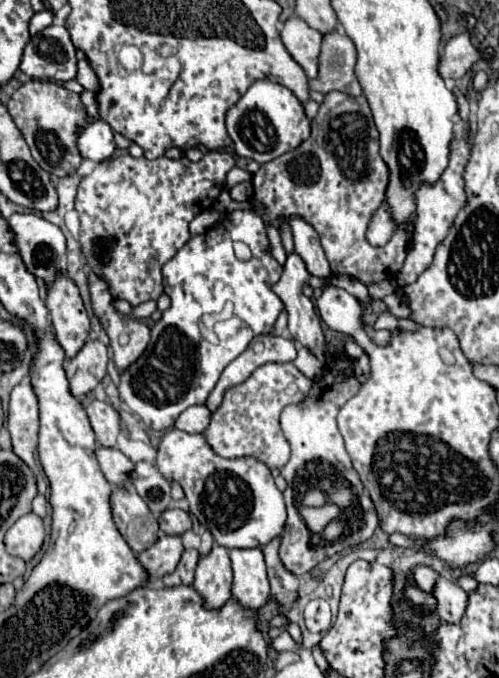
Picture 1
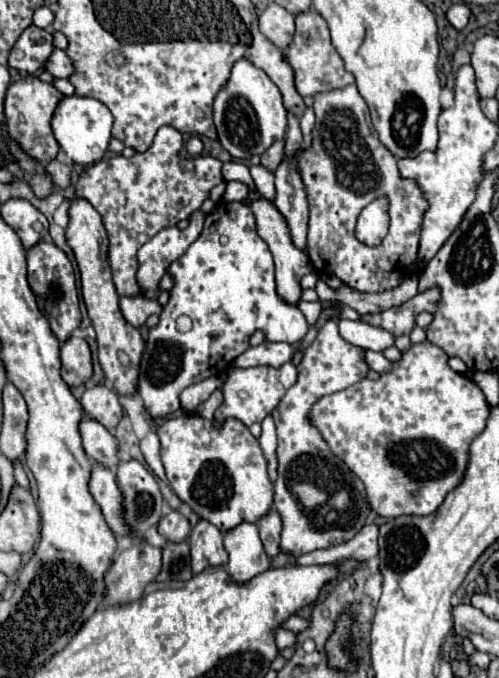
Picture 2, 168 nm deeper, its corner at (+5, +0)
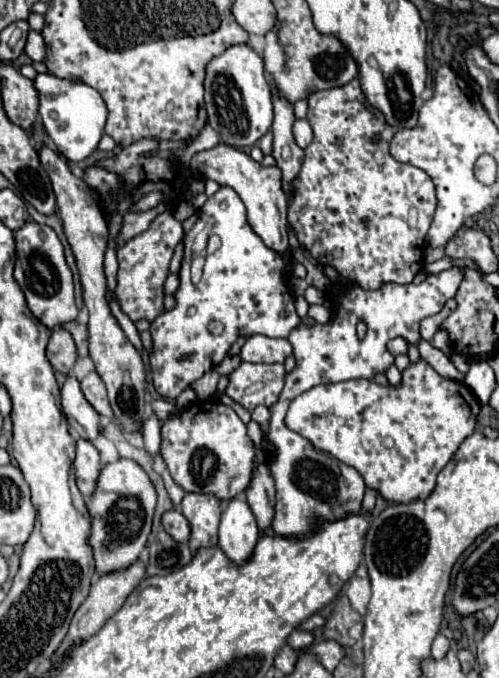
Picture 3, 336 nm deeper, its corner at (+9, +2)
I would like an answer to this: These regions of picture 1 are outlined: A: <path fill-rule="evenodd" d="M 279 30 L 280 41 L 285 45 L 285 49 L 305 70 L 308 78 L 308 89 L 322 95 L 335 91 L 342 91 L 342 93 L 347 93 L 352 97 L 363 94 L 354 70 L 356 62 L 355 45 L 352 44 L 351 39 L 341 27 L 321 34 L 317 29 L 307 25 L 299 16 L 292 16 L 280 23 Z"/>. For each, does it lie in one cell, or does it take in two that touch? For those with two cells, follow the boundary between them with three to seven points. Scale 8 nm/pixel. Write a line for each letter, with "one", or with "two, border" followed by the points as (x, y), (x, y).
A: two, border (322, 34), (316, 58), (317, 70), (313, 77), (308, 78)

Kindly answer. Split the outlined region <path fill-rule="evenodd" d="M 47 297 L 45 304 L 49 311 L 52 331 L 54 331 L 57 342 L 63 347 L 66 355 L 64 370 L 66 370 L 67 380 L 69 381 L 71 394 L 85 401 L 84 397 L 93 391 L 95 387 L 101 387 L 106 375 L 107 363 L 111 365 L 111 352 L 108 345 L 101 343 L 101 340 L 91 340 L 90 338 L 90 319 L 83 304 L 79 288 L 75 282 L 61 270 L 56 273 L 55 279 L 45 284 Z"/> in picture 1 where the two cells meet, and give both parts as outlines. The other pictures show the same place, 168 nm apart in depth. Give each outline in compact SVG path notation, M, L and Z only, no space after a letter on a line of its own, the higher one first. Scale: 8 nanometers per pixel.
M61 270L52 282L45 284L45 289L45 304L50 314L52 331L65 351L66 360L72 359L85 345L86 339L90 338L90 319L79 288Z
M87 338L79 353L64 362L71 394L76 399L85 401L85 395L93 391L97 385L98 388L101 387L104 377L109 375L107 363L111 365L108 345L101 343L101 340Z

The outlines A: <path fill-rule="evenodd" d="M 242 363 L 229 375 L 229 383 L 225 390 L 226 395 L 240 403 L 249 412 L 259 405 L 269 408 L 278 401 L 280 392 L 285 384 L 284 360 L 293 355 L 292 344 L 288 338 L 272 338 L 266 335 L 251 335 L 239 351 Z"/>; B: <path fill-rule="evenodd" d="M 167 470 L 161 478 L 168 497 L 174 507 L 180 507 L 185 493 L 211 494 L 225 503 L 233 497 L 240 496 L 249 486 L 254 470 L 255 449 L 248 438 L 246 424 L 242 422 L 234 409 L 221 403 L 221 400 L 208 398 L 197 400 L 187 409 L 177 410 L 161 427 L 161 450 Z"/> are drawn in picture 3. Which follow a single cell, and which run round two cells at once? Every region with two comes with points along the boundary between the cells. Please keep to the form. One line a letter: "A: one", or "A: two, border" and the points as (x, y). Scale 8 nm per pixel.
A: two, border (243, 362), (279, 362), (282, 364)
B: two, border (167, 468), (171, 477), (186, 492)

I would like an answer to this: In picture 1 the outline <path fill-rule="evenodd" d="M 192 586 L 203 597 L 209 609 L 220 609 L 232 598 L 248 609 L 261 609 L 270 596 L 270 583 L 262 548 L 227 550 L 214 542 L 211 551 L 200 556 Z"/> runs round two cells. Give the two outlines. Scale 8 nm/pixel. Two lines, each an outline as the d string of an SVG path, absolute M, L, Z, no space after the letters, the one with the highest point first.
M214 542L213 548L197 563L193 588L209 609L220 609L232 599L233 573L229 550Z
M262 548L229 550L232 564L232 598L248 609L261 609L270 596L268 571Z

